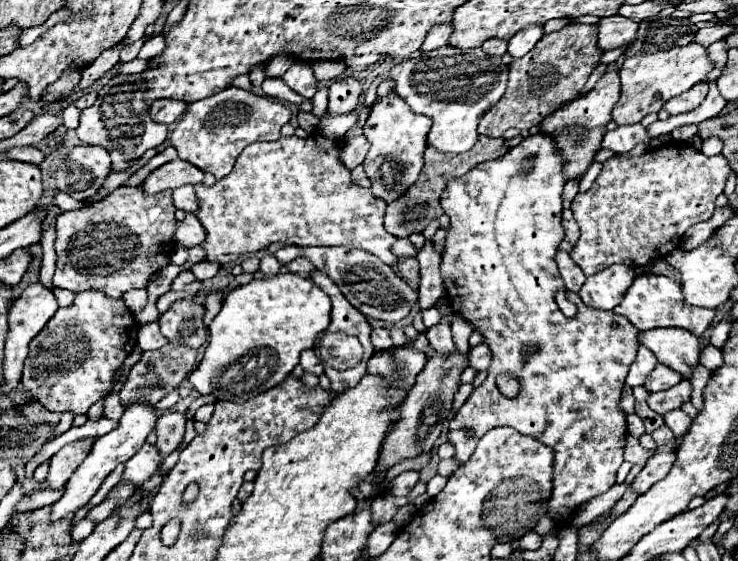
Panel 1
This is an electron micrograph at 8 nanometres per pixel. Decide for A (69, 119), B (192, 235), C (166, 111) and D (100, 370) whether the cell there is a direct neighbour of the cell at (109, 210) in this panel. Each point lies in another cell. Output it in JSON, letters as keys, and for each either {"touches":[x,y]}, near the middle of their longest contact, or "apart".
{"A":"apart","B":{"touches":[173,232]},"C":"apart","D":{"touches":[98,291]}}

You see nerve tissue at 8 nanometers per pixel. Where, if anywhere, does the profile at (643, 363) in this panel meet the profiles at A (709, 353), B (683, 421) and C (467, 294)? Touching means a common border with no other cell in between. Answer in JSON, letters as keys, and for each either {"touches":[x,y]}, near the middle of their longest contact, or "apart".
{"A":"apart","B":"apart","C":{"touches":[630,363]}}

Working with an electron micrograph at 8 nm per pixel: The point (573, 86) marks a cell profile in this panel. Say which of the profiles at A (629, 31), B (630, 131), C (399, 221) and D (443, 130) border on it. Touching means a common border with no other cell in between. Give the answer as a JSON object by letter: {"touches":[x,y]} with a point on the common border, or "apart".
{"A":{"touches":[598,39]},"B":"apart","C":{"touches":[489,136]},"D":{"touches":[496,101]}}

